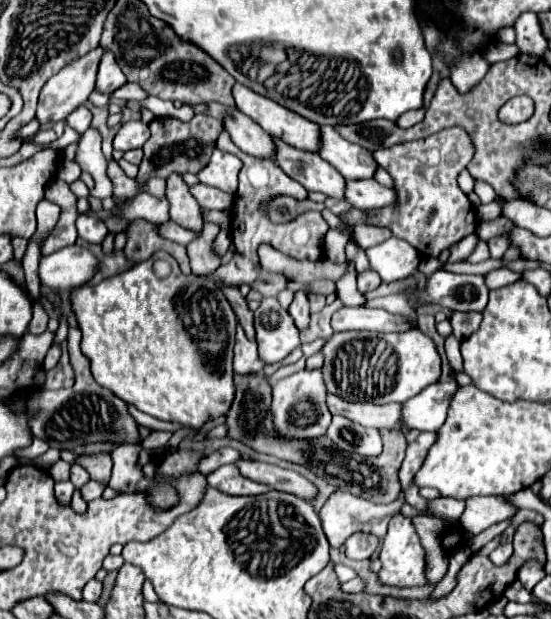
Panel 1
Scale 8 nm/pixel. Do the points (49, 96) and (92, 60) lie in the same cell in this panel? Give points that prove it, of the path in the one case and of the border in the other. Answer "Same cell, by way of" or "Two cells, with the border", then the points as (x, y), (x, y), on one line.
Same cell, by way of (68, 77)

